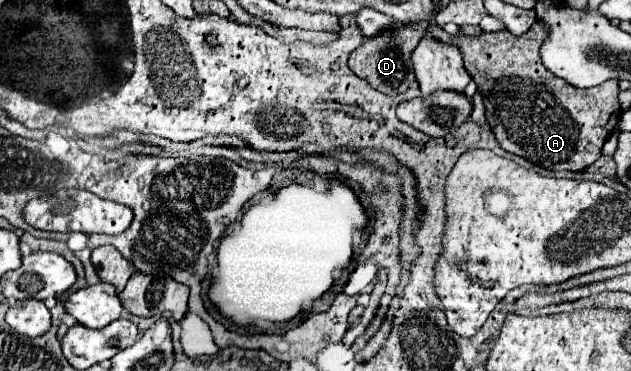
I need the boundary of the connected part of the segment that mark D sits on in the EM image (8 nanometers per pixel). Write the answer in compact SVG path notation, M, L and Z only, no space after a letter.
M397 23L393 29L385 29L375 37L367 37L361 47L357 47L349 57L349 67L361 79L367 79L377 91L387 95L397 95L409 89L415 81L415 71L411 65L411 53L417 47L421 35L425 35L427 23Z

